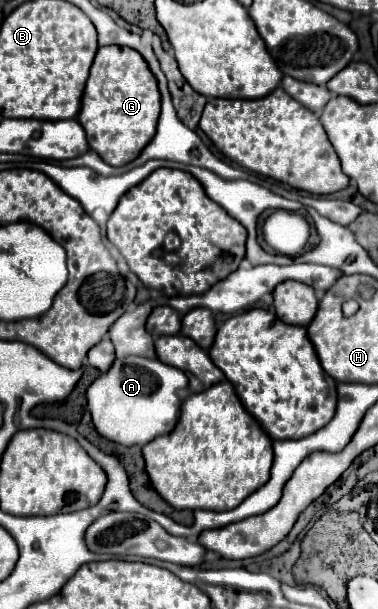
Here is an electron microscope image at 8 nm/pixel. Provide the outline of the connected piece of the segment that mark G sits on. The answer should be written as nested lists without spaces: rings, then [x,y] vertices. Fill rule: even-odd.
[[[102,46],[90,68],[78,122],[86,132],[88,144],[110,166],[132,162],[156,132],[160,114],[160,94],[144,58],[124,46]]]

